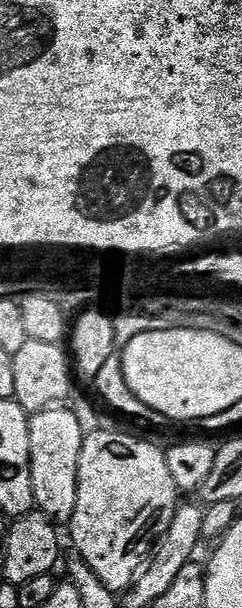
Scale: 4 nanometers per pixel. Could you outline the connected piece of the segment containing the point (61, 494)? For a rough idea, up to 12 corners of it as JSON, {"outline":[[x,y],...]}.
{"outline":[[65,405],[35,411],[36,510],[68,525],[79,501],[87,434]]}

